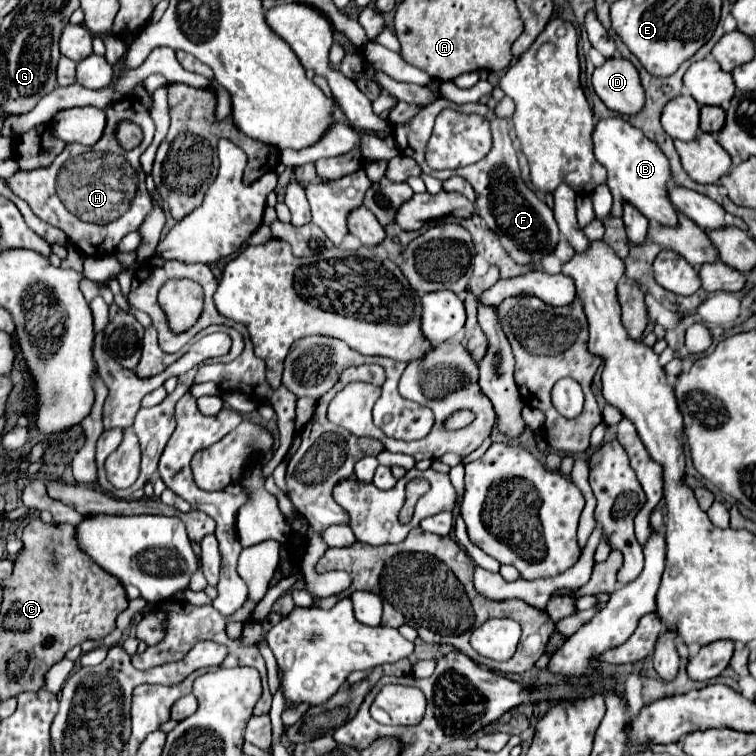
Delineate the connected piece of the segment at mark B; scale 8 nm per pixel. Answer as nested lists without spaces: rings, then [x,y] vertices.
[[[606,117],[600,119],[592,133],[592,147],[596,159],[608,169],[608,187],[614,195],[614,205],[610,215],[620,217],[622,215],[622,203],[632,203],[644,217],[648,217],[652,223],[660,225],[676,225],[676,209],[668,201],[666,185],[670,179],[670,165],[666,161],[666,155],[650,141],[640,129],[634,129],[628,121],[620,117]]]

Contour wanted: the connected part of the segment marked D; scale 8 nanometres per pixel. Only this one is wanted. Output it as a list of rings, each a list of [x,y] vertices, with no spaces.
[[[610,57],[592,73],[592,87],[612,111],[634,115],[644,105],[644,89],[636,67],[624,57]]]

